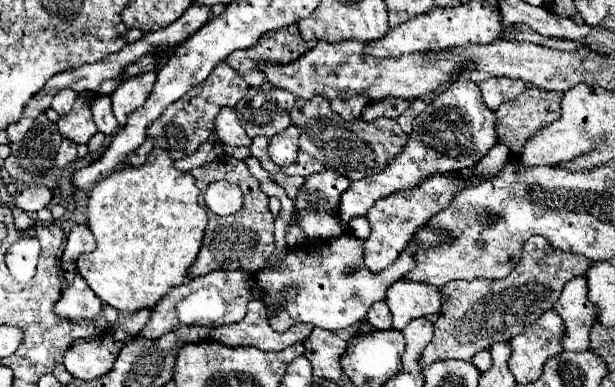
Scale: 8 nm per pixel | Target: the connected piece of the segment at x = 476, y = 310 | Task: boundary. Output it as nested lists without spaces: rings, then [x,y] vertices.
[[[531,236],[523,244],[523,254],[509,276],[501,280],[453,280],[443,286],[445,312],[435,320],[433,340],[425,346],[419,366],[457,358],[469,360],[475,352],[489,348],[495,342],[509,342],[515,334],[531,326],[545,310],[551,310],[559,300],[569,278],[583,276],[583,256],[555,250],[541,236]]]

